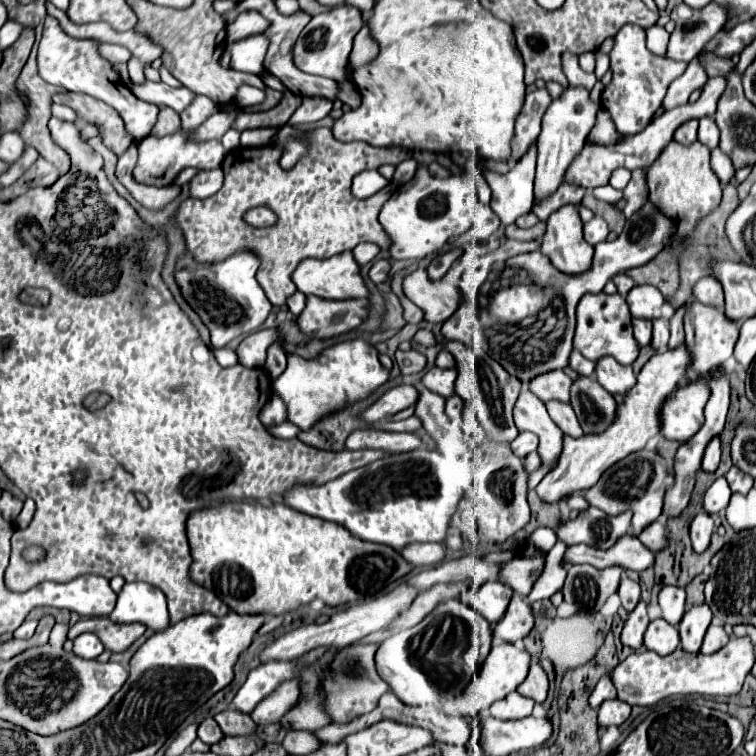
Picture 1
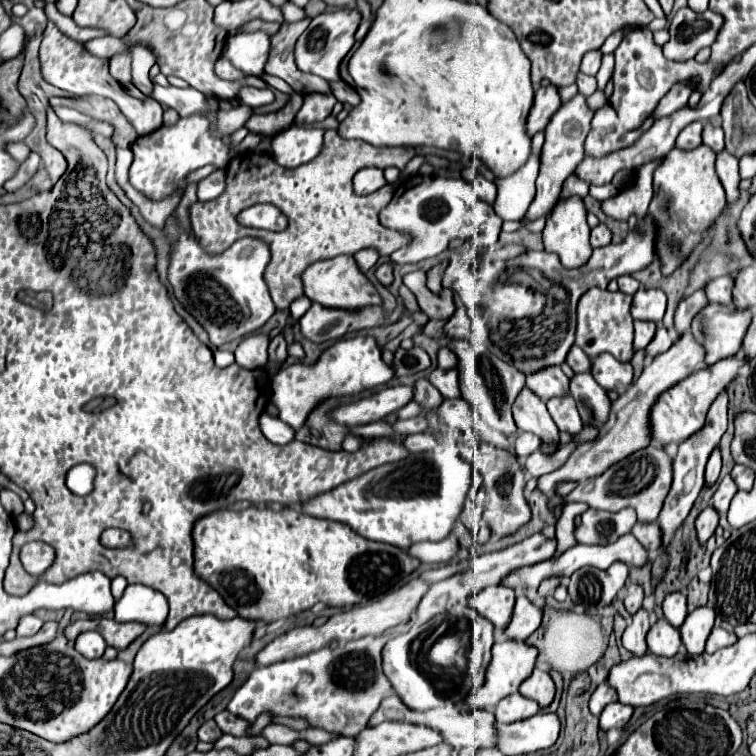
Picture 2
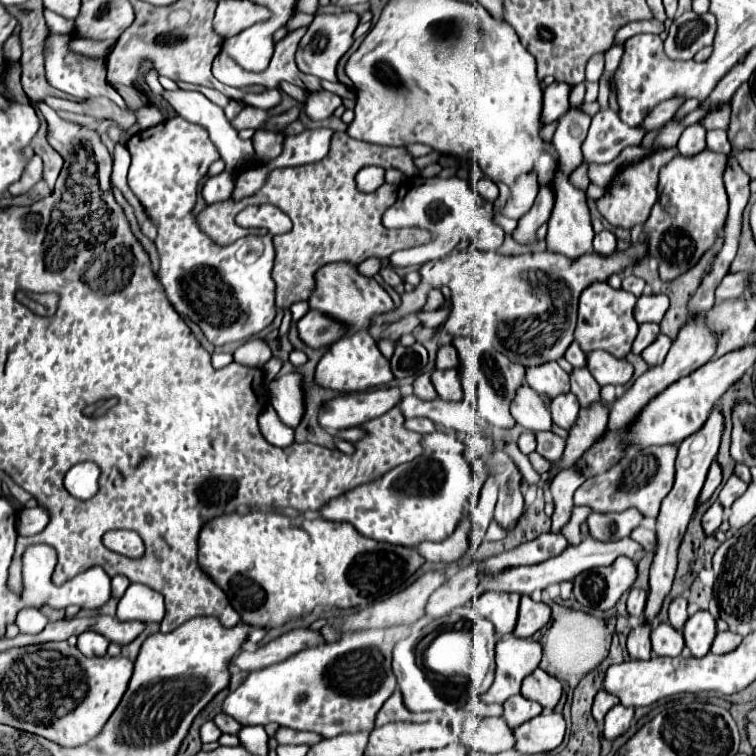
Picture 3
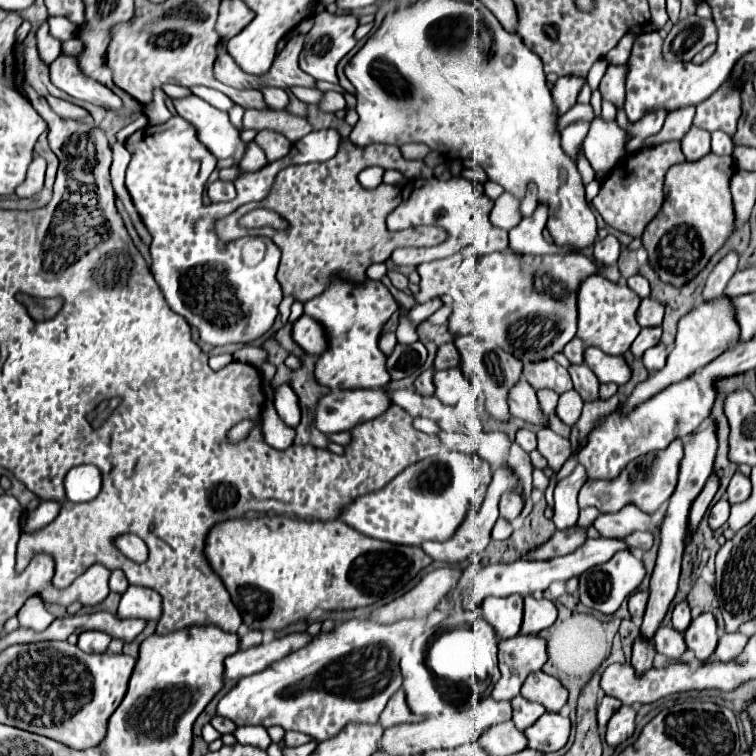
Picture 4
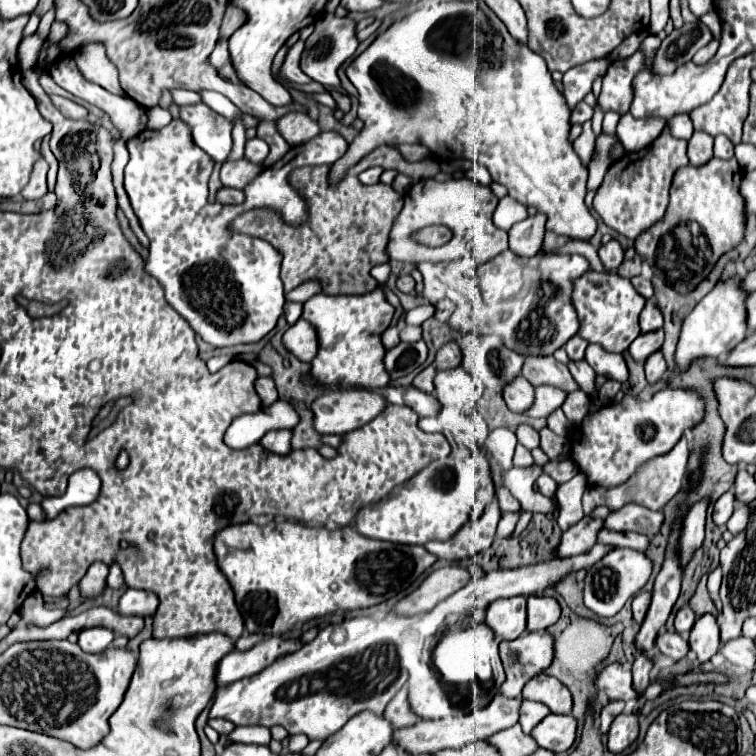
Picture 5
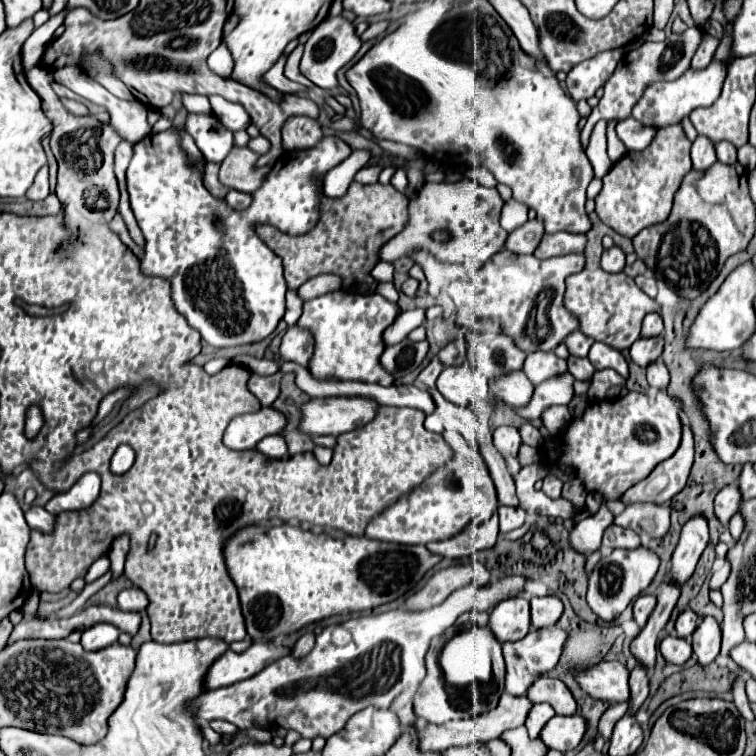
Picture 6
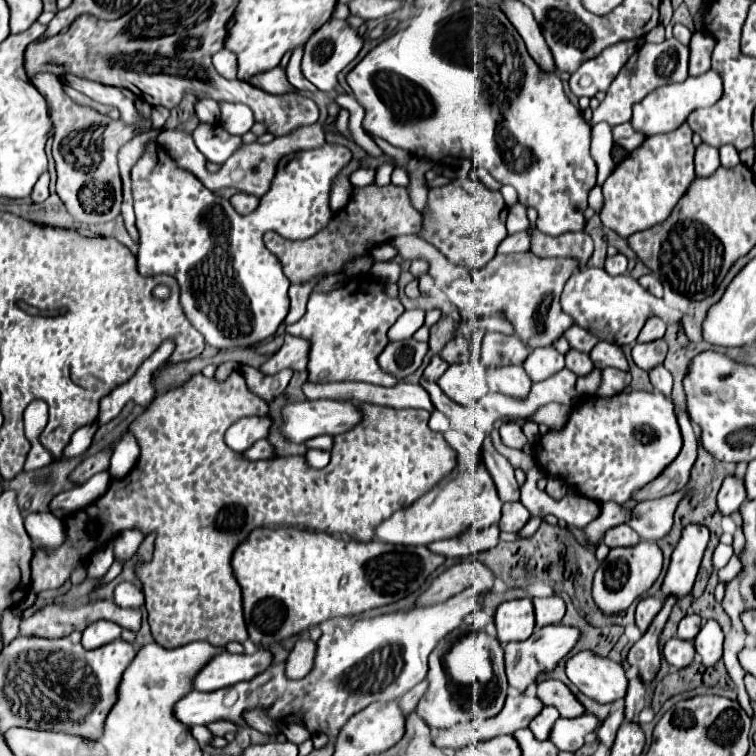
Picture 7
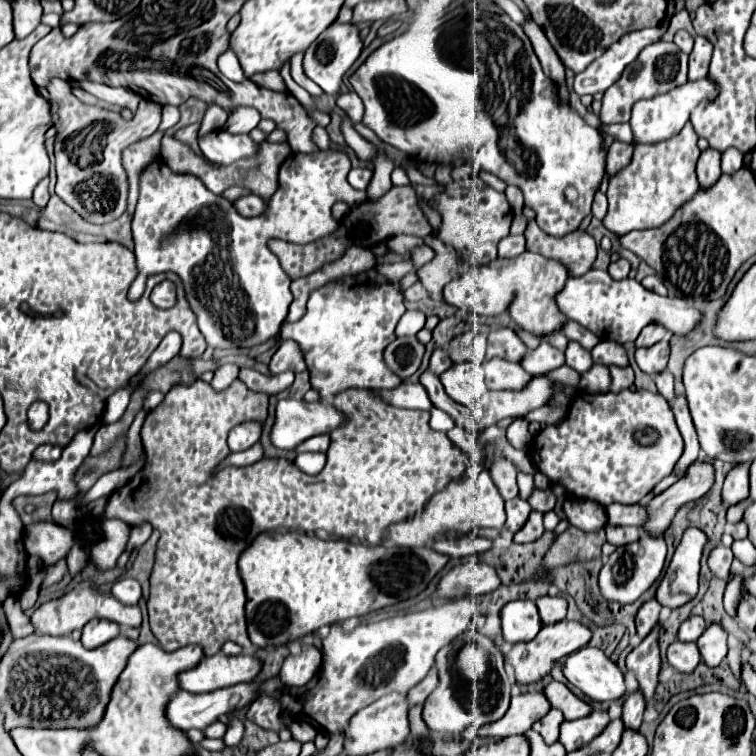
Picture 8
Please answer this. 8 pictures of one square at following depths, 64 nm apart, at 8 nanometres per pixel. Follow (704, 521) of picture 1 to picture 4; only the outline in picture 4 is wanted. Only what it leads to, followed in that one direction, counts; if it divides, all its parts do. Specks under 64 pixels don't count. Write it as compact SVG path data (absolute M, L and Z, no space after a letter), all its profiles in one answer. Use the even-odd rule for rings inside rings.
M720 498L720 500L710 508L708 526L710 526L712 530L718 530L718 528L728 520L728 514L730 514L730 504L728 504L728 500Z

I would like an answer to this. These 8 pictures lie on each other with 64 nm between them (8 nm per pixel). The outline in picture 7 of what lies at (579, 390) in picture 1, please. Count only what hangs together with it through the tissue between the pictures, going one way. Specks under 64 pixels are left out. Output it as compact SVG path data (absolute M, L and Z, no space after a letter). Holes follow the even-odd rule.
M570 350L566 354L566 368L572 370L576 376L586 376L586 374L590 374L594 370L594 364L592 364L592 360L590 360L588 354Z

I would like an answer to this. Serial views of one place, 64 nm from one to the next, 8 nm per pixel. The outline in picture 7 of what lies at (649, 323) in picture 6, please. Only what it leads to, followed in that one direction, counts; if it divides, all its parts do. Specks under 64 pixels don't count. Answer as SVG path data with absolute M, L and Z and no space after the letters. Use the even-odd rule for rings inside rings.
M652 316L652 318L646 320L646 324L644 324L644 328L642 328L640 336L638 336L638 342L658 340L658 338L664 336L664 332L666 332L666 322L660 320L660 318L656 318L656 316Z

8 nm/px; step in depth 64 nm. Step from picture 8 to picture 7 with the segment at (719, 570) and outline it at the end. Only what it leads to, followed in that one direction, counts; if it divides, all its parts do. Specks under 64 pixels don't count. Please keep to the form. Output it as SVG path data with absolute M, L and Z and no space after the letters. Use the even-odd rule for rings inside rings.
M718 544L716 546L716 550L714 550L714 568L718 570L718 568L722 568L722 566L726 566L726 562L732 558L732 554L734 554L734 550L732 550L732 546L726 546L726 544Z

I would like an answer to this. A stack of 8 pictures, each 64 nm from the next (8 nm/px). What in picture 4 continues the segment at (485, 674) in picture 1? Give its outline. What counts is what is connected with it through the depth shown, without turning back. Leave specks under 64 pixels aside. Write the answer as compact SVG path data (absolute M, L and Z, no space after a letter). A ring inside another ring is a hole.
M512 636L498 642L500 680L494 684L490 698L512 700L520 694L524 678L542 670L546 660L546 644L540 636Z

